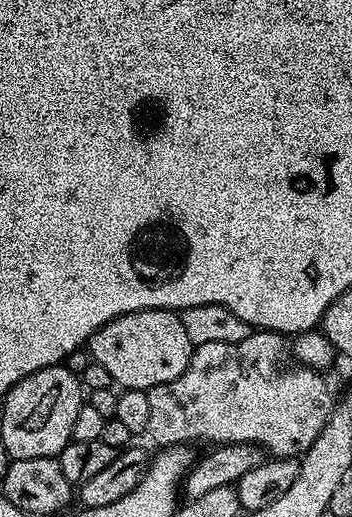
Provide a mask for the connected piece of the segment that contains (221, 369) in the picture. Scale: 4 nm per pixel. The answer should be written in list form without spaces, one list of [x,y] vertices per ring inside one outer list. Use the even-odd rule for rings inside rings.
[[[271,329],[251,332],[250,337],[248,339],[240,339],[240,343],[204,343],[203,345],[196,345],[193,346],[190,362],[184,371],[184,375],[148,390],[149,414],[146,433],[148,437],[155,441],[155,446],[158,447],[190,445],[195,443],[194,441],[211,441],[209,444],[214,447],[248,443],[249,445],[257,445],[259,449],[265,451],[270,457],[301,458],[303,453],[307,453],[310,450],[312,443],[316,443],[320,431],[324,431],[324,427],[330,418],[330,413],[334,410],[336,404],[335,398],[330,398],[329,383],[322,377],[325,376],[319,370],[310,368],[309,365],[295,364],[292,360],[292,349],[288,344],[287,338],[281,333],[274,333]]]

